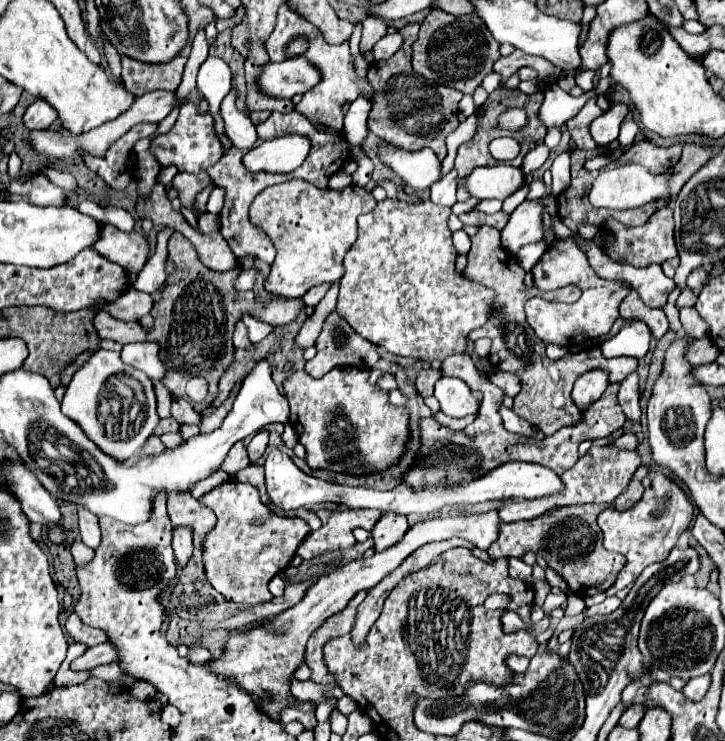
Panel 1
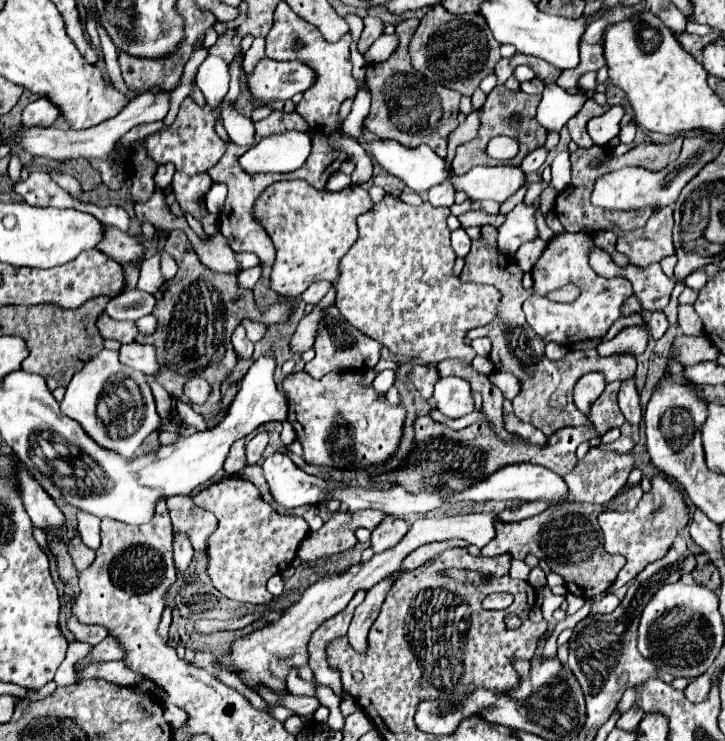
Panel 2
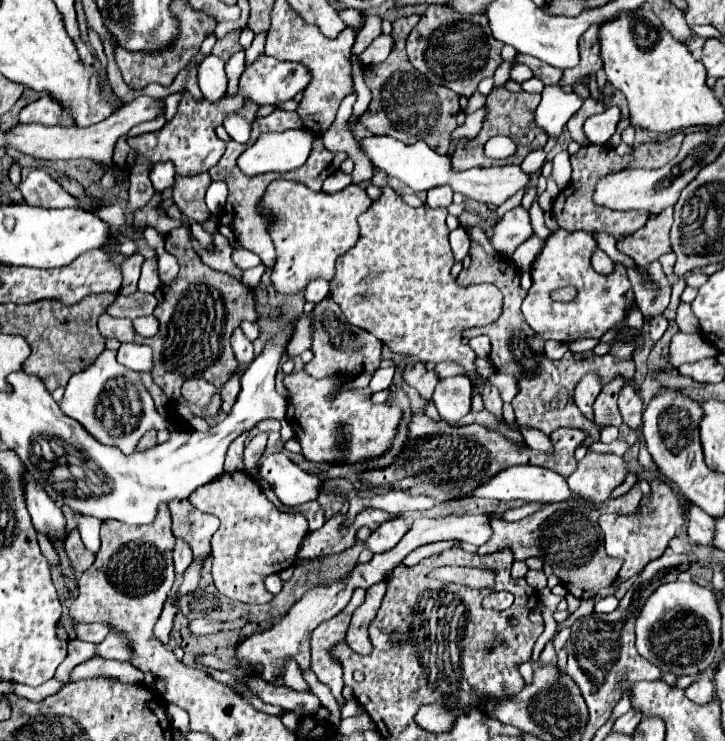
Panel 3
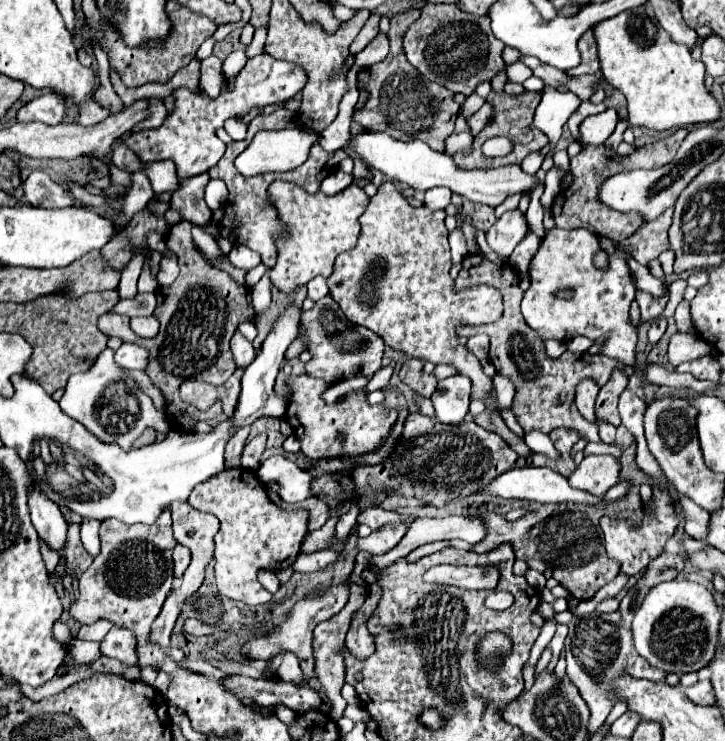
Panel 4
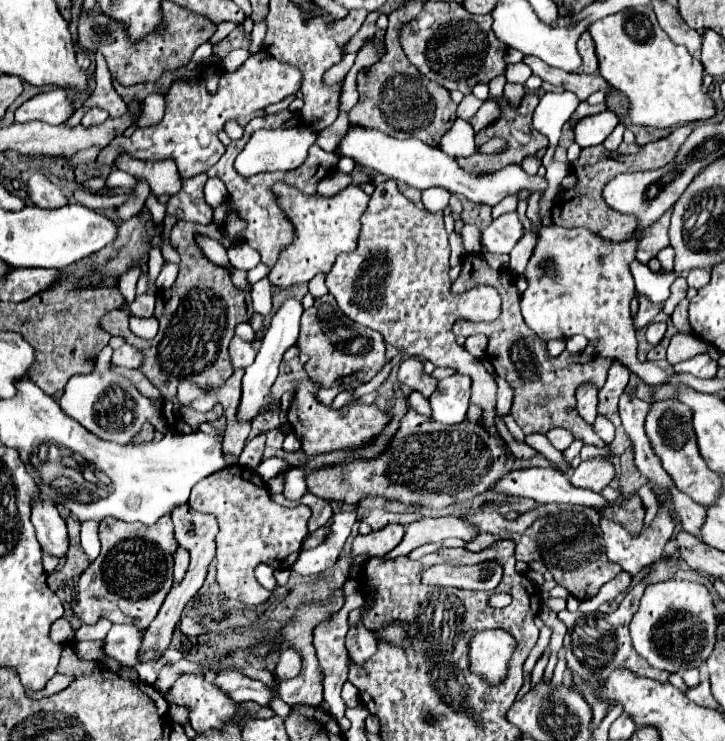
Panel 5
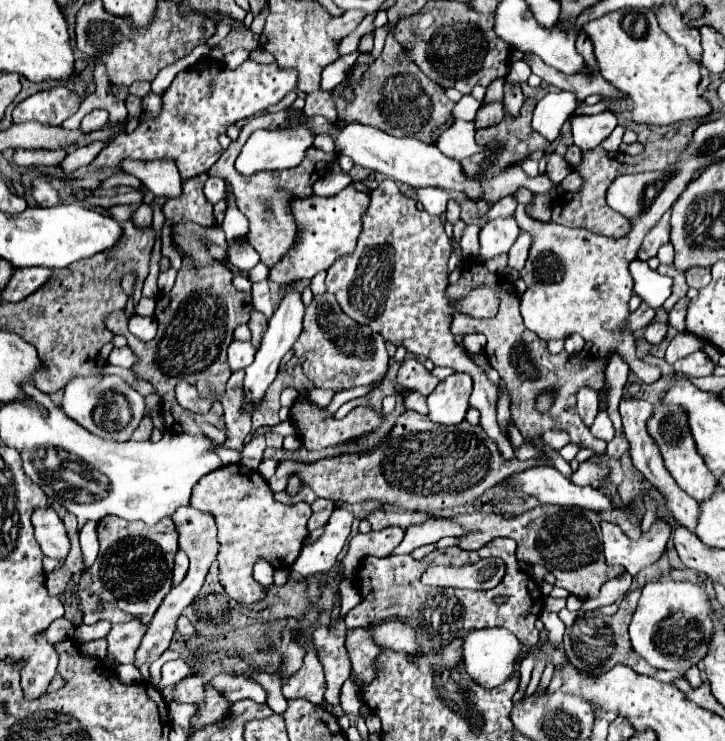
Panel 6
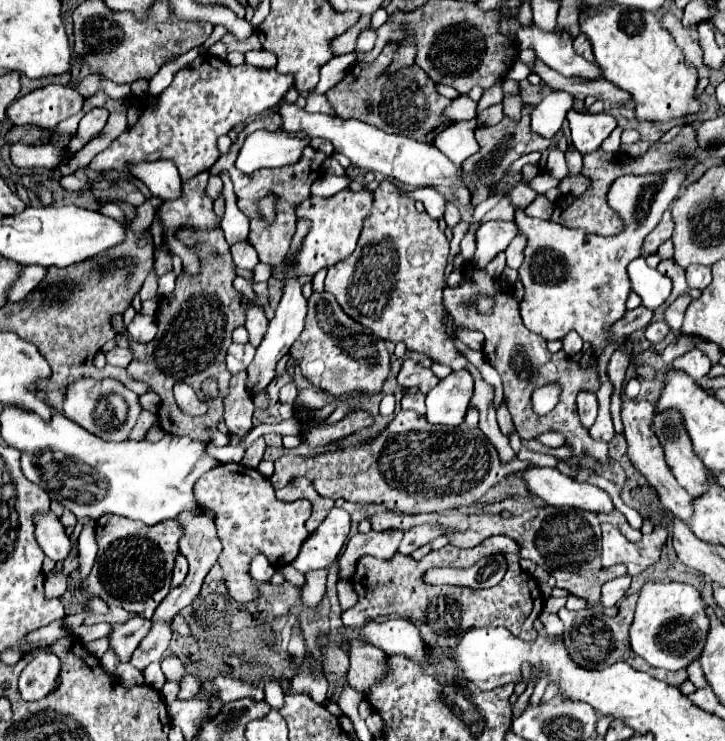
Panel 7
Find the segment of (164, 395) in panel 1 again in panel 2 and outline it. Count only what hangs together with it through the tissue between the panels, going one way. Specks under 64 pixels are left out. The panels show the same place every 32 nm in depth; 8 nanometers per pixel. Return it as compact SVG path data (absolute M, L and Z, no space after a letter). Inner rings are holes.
M146 376L146 382L150 386L150 390L155 399L157 412L162 419L170 416L170 406L172 406L172 398L164 392L162 386L158 386L158 382L152 378L152 376Z

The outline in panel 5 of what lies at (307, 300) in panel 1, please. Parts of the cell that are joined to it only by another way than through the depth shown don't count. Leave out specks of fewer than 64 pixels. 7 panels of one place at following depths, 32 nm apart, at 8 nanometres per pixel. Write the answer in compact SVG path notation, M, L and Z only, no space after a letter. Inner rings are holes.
M324 274L314 276L314 278L308 282L308 290L310 290L310 294L312 294L314 298L318 298L318 296L326 294L328 290L326 290L326 284L324 284Z

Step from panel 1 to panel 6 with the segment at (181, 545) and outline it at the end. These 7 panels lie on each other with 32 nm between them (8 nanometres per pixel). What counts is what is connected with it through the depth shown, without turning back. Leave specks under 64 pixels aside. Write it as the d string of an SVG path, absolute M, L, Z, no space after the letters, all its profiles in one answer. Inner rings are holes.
M178 552L176 554L176 564L174 564L174 580L172 580L172 586L180 584L184 580L188 572L188 558L184 556L184 552Z

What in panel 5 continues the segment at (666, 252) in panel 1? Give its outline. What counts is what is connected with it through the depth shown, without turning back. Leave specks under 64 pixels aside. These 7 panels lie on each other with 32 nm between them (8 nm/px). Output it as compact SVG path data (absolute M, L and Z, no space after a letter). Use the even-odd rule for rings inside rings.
M670 210L656 222L656 224L652 224L646 232L644 232L644 236L642 236L642 240L640 240L640 246L638 246L638 254L636 254L636 258L640 260L640 262L648 262L648 260L652 260L656 254L658 254L658 250L662 250L664 246L668 246L668 226L670 226Z

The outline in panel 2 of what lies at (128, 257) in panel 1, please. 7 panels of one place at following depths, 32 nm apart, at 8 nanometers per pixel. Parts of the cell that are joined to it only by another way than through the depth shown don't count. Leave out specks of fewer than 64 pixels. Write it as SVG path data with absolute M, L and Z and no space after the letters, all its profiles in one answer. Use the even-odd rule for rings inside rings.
M112 226L106 228L104 244L100 244L100 250L106 256L112 256L120 264L142 258L142 246L138 244L138 240L118 228L112 228Z

